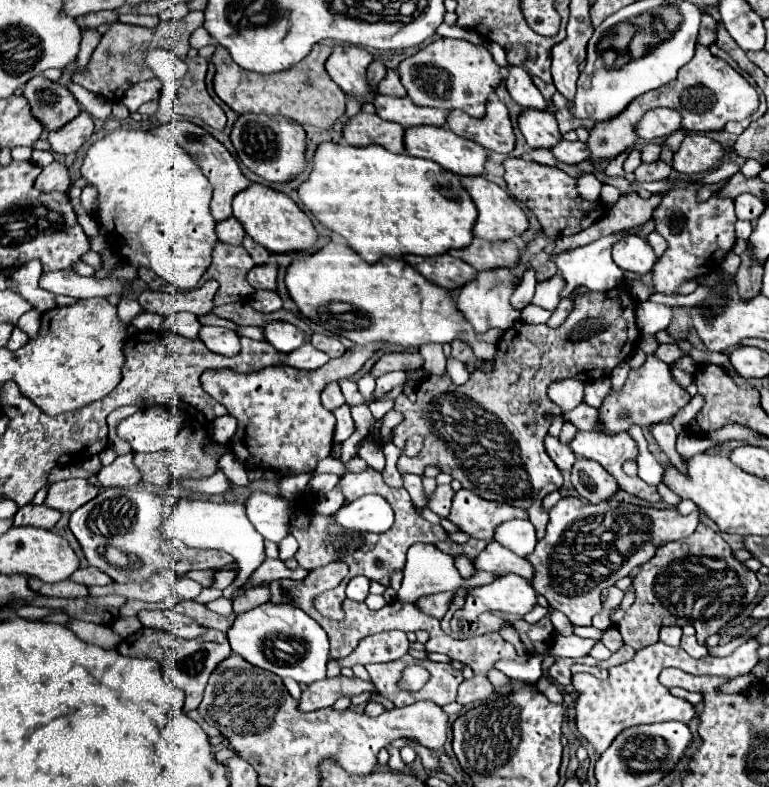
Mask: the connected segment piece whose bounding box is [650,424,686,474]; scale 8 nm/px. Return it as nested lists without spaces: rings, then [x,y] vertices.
[[[654,424],[650,426],[658,446],[662,448],[662,452],[670,458],[670,462],[683,474],[686,474],[686,466],[684,460],[680,458],[680,454],[676,452],[676,438],[678,438],[678,432],[672,428],[672,424]]]

